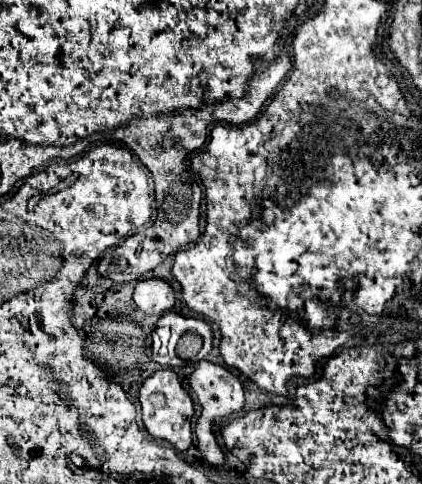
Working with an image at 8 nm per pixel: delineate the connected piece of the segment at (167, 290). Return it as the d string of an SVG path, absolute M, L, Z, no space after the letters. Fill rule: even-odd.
M158 278L138 282L132 298L134 298L136 306L148 316L162 316L162 314L170 312L176 302L174 290L170 288L170 284L164 280L158 280Z

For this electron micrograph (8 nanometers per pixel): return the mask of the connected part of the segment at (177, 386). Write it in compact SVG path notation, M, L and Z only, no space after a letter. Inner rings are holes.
M158 370L140 388L140 404L142 404L142 422L152 438L170 442L178 452L186 452L192 446L192 426L190 418L194 416L194 404L188 392L182 388L176 372Z

